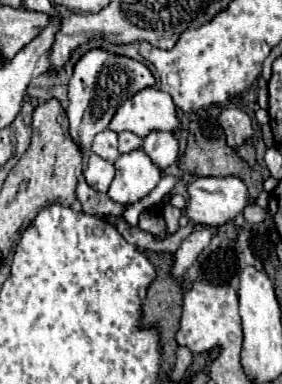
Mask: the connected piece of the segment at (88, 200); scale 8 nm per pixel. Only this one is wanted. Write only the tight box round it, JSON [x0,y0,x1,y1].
[78,180,126,216]

